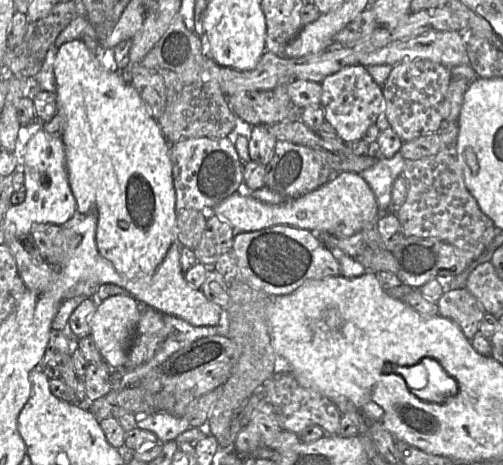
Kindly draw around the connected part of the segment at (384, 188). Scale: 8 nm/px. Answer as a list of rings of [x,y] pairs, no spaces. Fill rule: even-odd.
[[[398,151],[390,159],[379,159],[372,167],[360,172],[372,190],[381,213],[390,213],[392,210],[391,191],[394,180],[402,175],[405,159]]]

